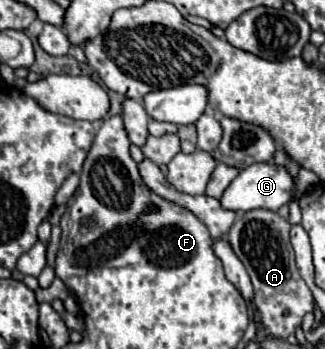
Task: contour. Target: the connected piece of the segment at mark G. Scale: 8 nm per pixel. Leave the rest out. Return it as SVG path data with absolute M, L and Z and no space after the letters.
M250 164L238 172L238 176L224 190L220 204L224 210L232 212L250 212L256 208L266 208L276 212L280 206L288 204L292 196L292 178L284 166L276 164Z

